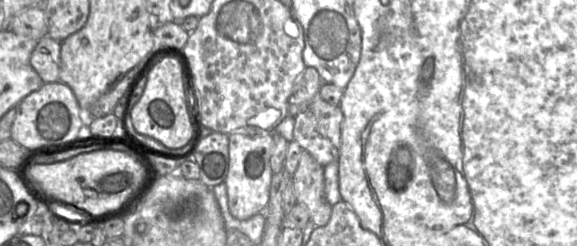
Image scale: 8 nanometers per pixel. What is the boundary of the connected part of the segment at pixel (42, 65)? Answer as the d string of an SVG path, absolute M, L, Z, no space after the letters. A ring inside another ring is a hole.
M50 36L38 40L30 63L44 83L59 81L61 42Z

